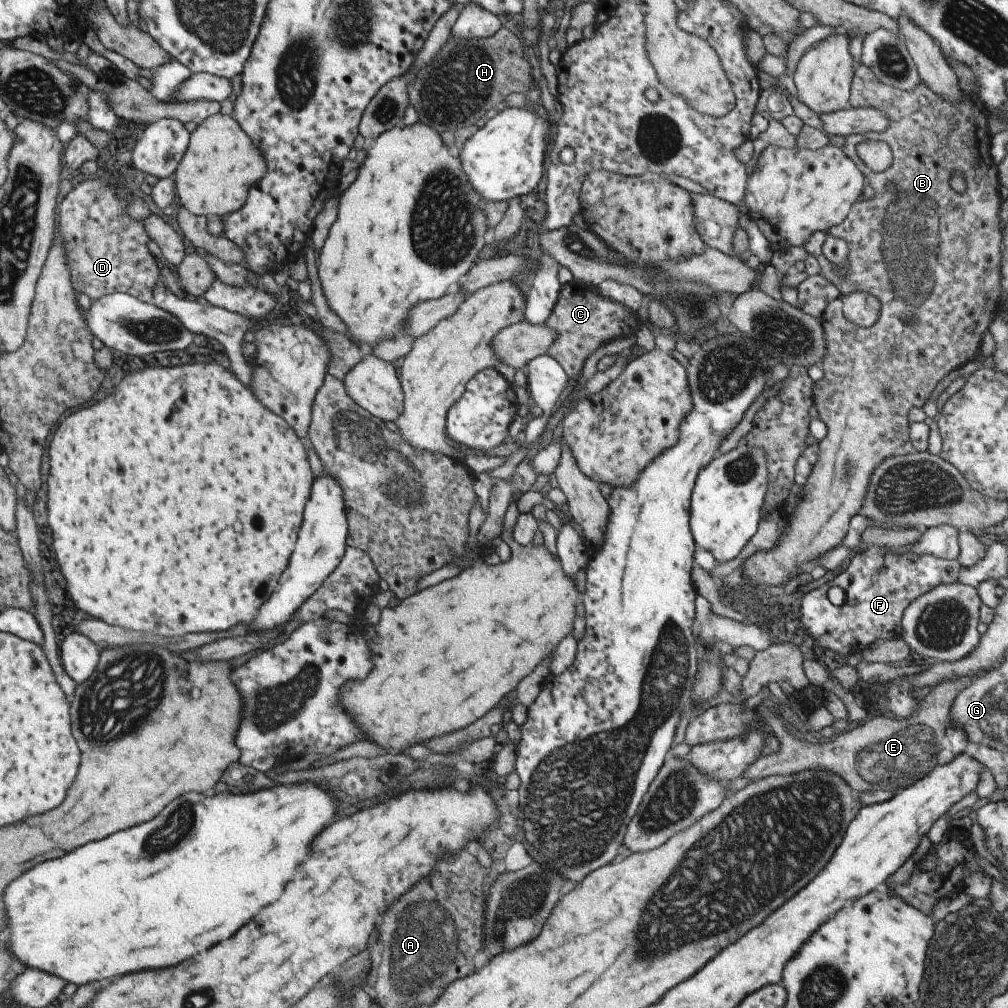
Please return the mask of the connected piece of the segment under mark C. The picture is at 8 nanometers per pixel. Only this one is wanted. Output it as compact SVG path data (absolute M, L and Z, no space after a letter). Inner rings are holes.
M573 279L561 285L557 302L544 324L557 334L555 342L547 348L546 354L557 361L568 380L575 380L592 352L613 338L634 334L639 322L633 312L627 310L625 306L599 296L595 287Z

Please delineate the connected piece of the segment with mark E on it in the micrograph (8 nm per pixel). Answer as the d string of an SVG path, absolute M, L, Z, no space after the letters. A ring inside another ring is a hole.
M981 670L973 676L939 682L922 693L921 700L913 708L913 716L909 718L891 720L872 714L862 723L839 732L833 740L819 744L810 744L794 738L785 730L785 721L780 716L775 716L769 708L763 708L760 702L755 711L779 740L779 748L775 754L758 756L745 768L742 777L748 779L748 782L755 782L769 775L787 775L805 769L821 768L841 776L855 794L876 790L898 792L925 776L937 765L935 756L945 744L945 727L948 724L951 704L965 686L971 686L973 680L981 678L986 672L989 670Z

